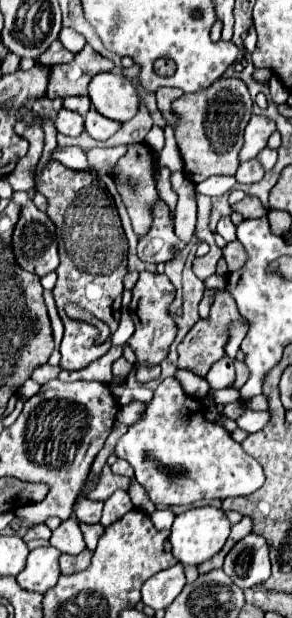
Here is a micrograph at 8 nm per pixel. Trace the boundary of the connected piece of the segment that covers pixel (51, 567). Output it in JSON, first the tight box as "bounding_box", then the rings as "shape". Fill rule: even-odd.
{"bounding_box":[16,546,60,594],"shape":[[[44,546],[44,548],[32,550],[28,554],[26,568],[16,576],[18,584],[24,590],[44,594],[46,590],[56,586],[56,582],[60,578],[58,558],[60,558],[60,550],[56,550],[54,546]]]}

